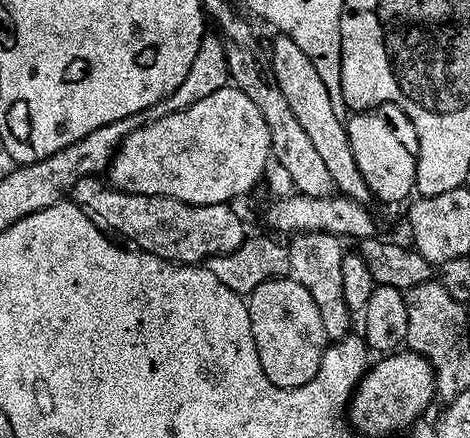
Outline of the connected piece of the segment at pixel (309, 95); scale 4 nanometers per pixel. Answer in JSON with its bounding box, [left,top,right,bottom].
[271,35,374,205]

